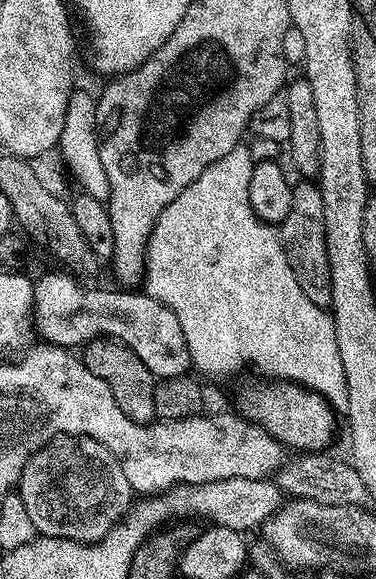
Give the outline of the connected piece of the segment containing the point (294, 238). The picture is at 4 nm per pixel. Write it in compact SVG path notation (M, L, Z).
M312 183L296 185L290 215L278 226L280 244L288 256L292 274L298 279L298 287L302 287L302 295L310 299L319 309L327 310L332 303L330 291L330 267L326 259L326 241L324 239L324 216L322 215L322 195L319 188Z

